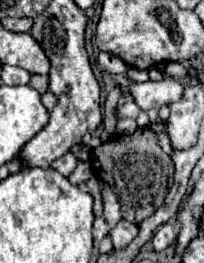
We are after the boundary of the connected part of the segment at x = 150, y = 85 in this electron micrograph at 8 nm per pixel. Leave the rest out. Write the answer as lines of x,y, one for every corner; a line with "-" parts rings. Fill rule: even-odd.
165,76
163,80
147,80
143,84
133,84
131,94
141,110
151,110
151,108
161,108
165,104
177,102
183,98
185,84
179,78

